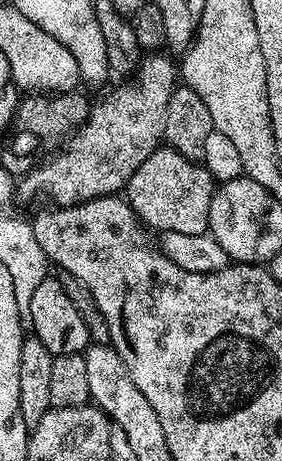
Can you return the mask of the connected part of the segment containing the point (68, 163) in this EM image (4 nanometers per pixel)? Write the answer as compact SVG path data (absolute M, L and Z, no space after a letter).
M157 51L143 56L128 83L118 83L122 85L104 94L102 101L95 100L91 104L90 114L73 136L17 182L19 202L47 197L50 200L47 202L58 207L79 205L97 197L112 197L125 190L136 167L140 167L140 163L144 163L144 159L163 144L166 135L164 123L168 103L179 84L180 69L175 58L173 61L164 54Z

